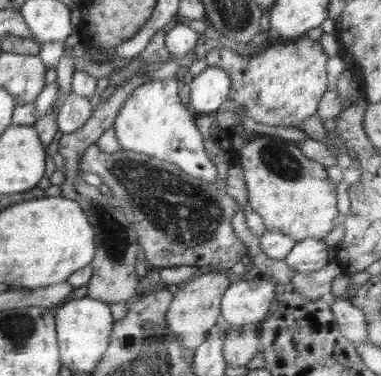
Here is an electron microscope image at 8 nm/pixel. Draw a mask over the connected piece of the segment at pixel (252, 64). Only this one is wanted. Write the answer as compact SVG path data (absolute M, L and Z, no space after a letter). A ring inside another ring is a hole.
M312 39L299 40L290 44L272 46L267 51L257 53L251 57L244 57L229 48L211 50L205 57L208 66L220 67L230 75L235 91L235 105L237 111L243 111L257 123L265 125L294 126L301 123L307 116L311 117L318 110L318 103L329 89L328 73L326 70L327 54L323 51L320 42Z

